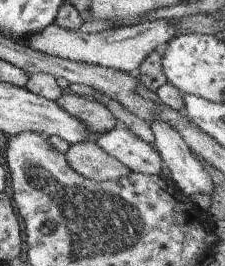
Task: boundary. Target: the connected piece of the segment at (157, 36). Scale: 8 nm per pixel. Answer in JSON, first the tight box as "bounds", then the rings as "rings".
{"bounds":[23,18,177,73],"rings":[[[165,18],[154,22],[139,23],[138,25],[111,28],[97,33],[69,30],[54,23],[47,28],[43,28],[41,32],[29,36],[27,40],[23,40],[23,44],[27,48],[31,48],[35,52],[43,52],[47,56],[56,56],[70,61],[136,73],[143,60],[153,50],[161,44],[168,43],[175,36],[175,32],[177,32],[175,22],[177,21],[177,18],[174,20],[173,18]]]}

